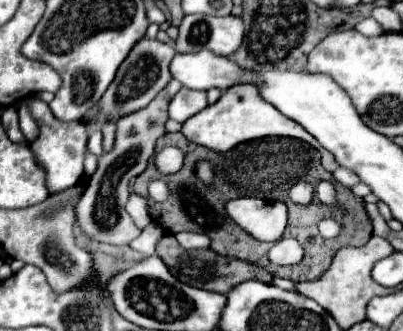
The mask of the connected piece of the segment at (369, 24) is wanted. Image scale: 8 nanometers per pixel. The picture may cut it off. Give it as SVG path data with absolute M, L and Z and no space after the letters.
M368 17L368 19L360 21L360 23L356 25L356 29L358 29L362 35L366 35L366 37L382 35L382 25L380 25L376 19L372 19L372 17Z

